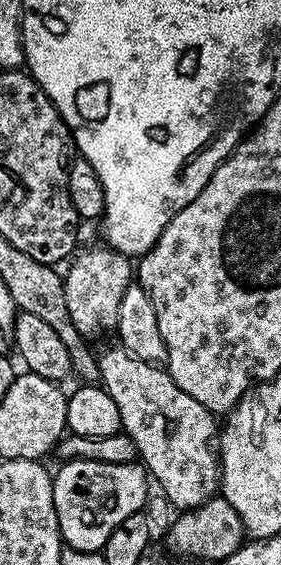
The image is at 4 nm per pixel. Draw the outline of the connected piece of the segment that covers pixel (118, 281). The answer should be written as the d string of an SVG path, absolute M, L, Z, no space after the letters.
M107 245L88 247L84 252L82 251L67 264L68 271L66 270L64 275L66 305L70 308L70 321L74 321L78 333L86 337L104 335L107 331L115 332L122 297L125 296L128 286L134 282L133 260Z

